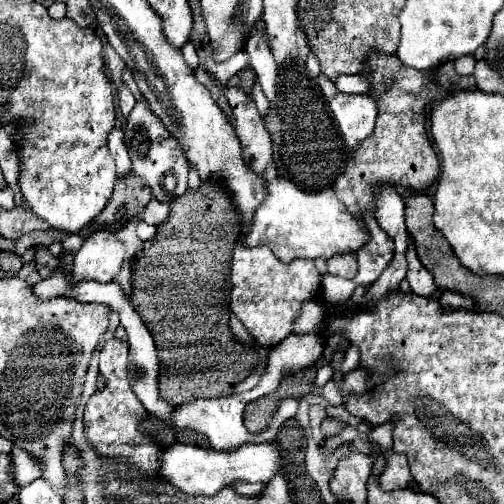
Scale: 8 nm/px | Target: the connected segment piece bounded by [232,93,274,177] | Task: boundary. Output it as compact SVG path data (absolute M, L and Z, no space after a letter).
M244 93L238 103L242 103L242 99L246 99L248 105L240 105L240 107L232 105L234 129L238 139L242 139L242 159L248 163L248 167L254 169L254 173L262 177L270 177L274 175L274 169L270 169L274 165L270 133L264 127L264 121L256 109L254 99L250 95L244 97Z

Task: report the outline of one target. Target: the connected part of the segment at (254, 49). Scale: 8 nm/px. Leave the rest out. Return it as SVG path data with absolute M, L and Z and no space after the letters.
M264 19L256 21L256 25L252 27L252 33L248 35L246 51L250 53L250 65L252 65L254 73L258 75L258 81L260 81L270 105L274 105L274 101L276 101L276 61L274 61L266 35L268 33L266 33Z

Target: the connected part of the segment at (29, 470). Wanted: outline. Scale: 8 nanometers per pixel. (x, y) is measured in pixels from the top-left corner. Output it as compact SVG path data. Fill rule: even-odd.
M14 447L10 451L10 457L12 457L12 477L18 487L26 487L28 483L40 477L40 467L36 465L36 461L28 457L28 453Z

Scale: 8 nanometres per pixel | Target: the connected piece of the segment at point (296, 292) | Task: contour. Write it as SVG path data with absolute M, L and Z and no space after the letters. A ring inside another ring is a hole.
M238 243L230 267L230 279L230 309L258 343L264 347L274 347L292 333L292 319L298 315L302 301L318 295L322 275L314 267L314 261L282 263L274 257L274 253L270 253L268 247L248 249Z

